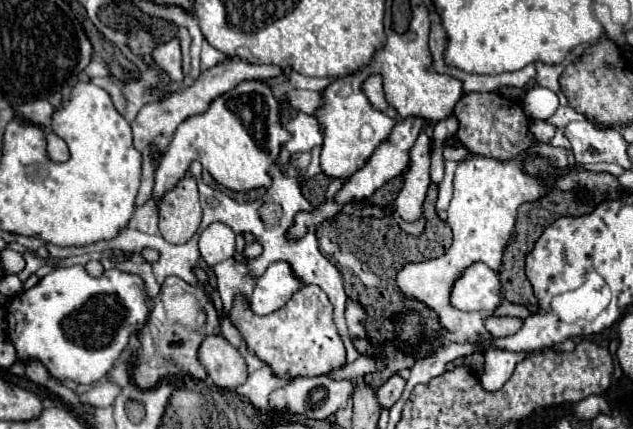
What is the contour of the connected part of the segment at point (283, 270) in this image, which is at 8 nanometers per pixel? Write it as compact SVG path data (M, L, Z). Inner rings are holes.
M275 262L267 268L267 272L257 280L253 296L251 296L251 310L257 316L271 314L279 310L293 292L297 292L301 284L295 276L291 276L291 268L287 262Z

